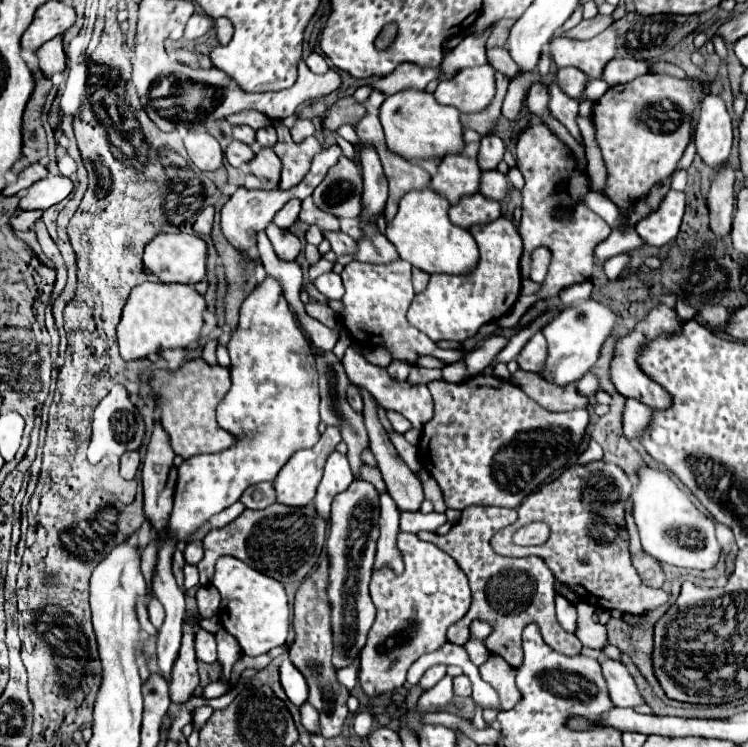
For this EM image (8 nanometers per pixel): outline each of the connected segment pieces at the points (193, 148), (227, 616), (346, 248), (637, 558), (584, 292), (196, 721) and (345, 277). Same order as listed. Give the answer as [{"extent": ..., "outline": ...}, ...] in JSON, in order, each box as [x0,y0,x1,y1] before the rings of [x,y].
[{"extent":[184,131,224,171],"outline":[[[190,131],[184,139],[186,151],[192,159],[192,163],[202,171],[216,171],[224,163],[224,153],[220,149],[220,143],[204,131]]]},{"extent":[212,557,290,657],"outline":[[[222,557],[216,563],[212,585],[222,595],[218,619],[222,621],[222,627],[236,637],[244,655],[256,657],[268,653],[272,647],[284,645],[290,629],[290,611],[282,583],[258,573],[240,559]]]},{"extent":[324,231,358,257],"outline":[[[328,231],[328,233],[324,233],[324,237],[330,241],[332,251],[336,253],[336,257],[354,255],[358,251],[358,243],[352,237],[348,237],[346,233],[342,233],[342,231],[338,231],[338,233],[330,233]]]},{"extent":[626,507,666,587],"outline":[[[632,507],[626,509],[626,525],[628,525],[628,535],[630,535],[632,565],[636,567],[638,575],[642,577],[642,581],[646,585],[650,585],[650,587],[662,587],[664,577],[666,577],[664,571],[662,571],[662,563],[642,549],[640,537],[638,537],[638,529],[636,529],[636,523],[634,523],[634,517],[632,517]]]},{"extent":[560,283,592,305],"outline":[[[582,283],[582,285],[572,285],[572,287],[568,287],[568,289],[564,289],[562,293],[560,293],[560,301],[562,301],[562,305],[572,305],[572,303],[578,303],[578,301],[582,301],[582,299],[586,299],[586,297],[590,297],[592,295],[592,283]]]},{"extent":[192,705,212,729],"outline":[[[204,705],[204,707],[200,707],[200,709],[196,709],[196,713],[194,713],[194,719],[192,719],[192,725],[196,727],[196,729],[200,729],[208,719],[210,719],[210,715],[212,715],[212,707],[208,707],[208,705]]]},{"extent":[340,261,468,363],"outline":[[[350,261],[340,277],[344,283],[344,327],[350,331],[350,335],[362,343],[362,345],[386,345],[394,359],[410,359],[416,363],[418,355],[432,355],[446,363],[454,363],[464,359],[468,353],[466,349],[438,349],[434,341],[430,341],[426,335],[422,335],[418,329],[414,329],[406,321],[406,311],[412,303],[414,291],[412,291],[412,279],[410,279],[412,265],[406,261],[388,263],[388,265],[372,265],[362,261]]]}]

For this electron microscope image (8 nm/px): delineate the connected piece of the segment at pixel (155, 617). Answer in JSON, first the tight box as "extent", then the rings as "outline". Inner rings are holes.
{"extent":[148,599,164,629],"outline":[[[152,599],[152,601],[150,601],[150,605],[148,605],[148,613],[150,613],[150,621],[152,621],[152,625],[154,625],[156,629],[160,629],[162,623],[164,623],[164,607],[162,607],[162,603],[160,603],[158,599]]]}

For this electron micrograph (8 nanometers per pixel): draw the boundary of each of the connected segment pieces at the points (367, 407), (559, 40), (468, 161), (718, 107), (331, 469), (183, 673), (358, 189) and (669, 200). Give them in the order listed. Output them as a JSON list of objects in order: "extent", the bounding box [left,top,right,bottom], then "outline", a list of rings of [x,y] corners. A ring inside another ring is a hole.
[{"extent":[358,387,424,511],"outline":[[[358,387],[358,391],[360,391],[362,399],[364,399],[364,411],[362,411],[362,415],[364,415],[364,425],[366,425],[368,437],[370,437],[370,451],[374,453],[374,457],[376,457],[376,461],[378,461],[378,469],[380,469],[380,473],[382,473],[382,477],[384,477],[384,483],[386,483],[386,487],[388,487],[388,493],[390,493],[390,497],[396,501],[396,505],[398,505],[400,511],[418,511],[420,503],[424,501],[422,483],[420,483],[420,479],[408,469],[408,465],[400,459],[400,455],[396,453],[392,441],[388,439],[388,433],[384,431],[384,427],[382,427],[382,423],[380,423],[380,419],[378,419],[378,403],[376,403],[376,399],[374,399],[374,397],[370,395],[370,391],[366,391],[364,387]]]},{"extent":[550,27,616,79],"outline":[[[608,27],[590,41],[576,41],[564,35],[550,39],[550,55],[558,69],[578,67],[590,79],[598,79],[608,61],[616,55],[614,27]]]},{"extent":[430,143,482,205],"outline":[[[466,143],[462,153],[446,155],[438,165],[438,173],[432,177],[430,189],[438,191],[442,197],[456,205],[462,197],[480,191],[482,171],[476,163],[478,143]]]},{"extent":[694,95,732,167],"outline":[[[706,95],[702,99],[694,143],[700,159],[710,167],[718,167],[728,159],[732,149],[732,121],[720,97]]]},{"extent":[314,451,354,519],"outline":[[[334,451],[328,461],[326,461],[326,469],[324,469],[324,477],[318,485],[318,493],[316,493],[316,499],[314,499],[314,505],[316,505],[316,511],[328,519],[330,517],[330,503],[332,499],[342,493],[350,483],[352,483],[354,475],[350,471],[350,465],[348,465],[348,459],[344,455],[340,455],[338,451]]]},{"extent":[170,623,200,703],"outline":[[[186,623],[182,647],[180,647],[178,659],[176,659],[176,663],[172,667],[172,675],[170,675],[170,699],[172,699],[172,703],[186,703],[194,695],[194,689],[200,683],[192,639],[194,639],[192,623]]]},{"extent":[312,157,362,217],"outline":[[[340,157],[340,161],[328,171],[324,181],[314,189],[312,199],[316,207],[334,217],[358,217],[362,195],[362,173],[348,157]]]},{"extent":[636,189,684,247],"outline":[[[670,189],[660,201],[658,209],[650,211],[644,219],[636,223],[636,231],[646,245],[662,247],[672,239],[676,239],[682,215],[684,215],[684,193]]]}]

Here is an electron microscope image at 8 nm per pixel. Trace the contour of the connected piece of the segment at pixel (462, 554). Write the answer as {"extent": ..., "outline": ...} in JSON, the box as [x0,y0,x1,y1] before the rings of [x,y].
{"extent":[418,505,582,669],"outline":[[[474,505],[466,507],[462,511],[462,519],[448,531],[448,535],[438,535],[430,531],[420,531],[418,537],[422,541],[430,541],[436,547],[440,547],[444,553],[448,553],[458,567],[466,573],[472,589],[472,605],[468,613],[454,623],[448,631],[448,641],[464,645],[468,641],[468,627],[474,619],[486,621],[492,625],[492,633],[486,637],[484,645],[490,653],[504,657],[514,669],[522,665],[522,629],[528,623],[538,623],[540,633],[544,641],[562,655],[580,655],[582,643],[578,637],[562,631],[556,621],[554,611],[554,575],[546,567],[546,563],[538,557],[524,557],[524,559],[512,559],[502,557],[492,551],[490,537],[500,531],[506,525],[512,525],[516,521],[516,509],[504,509],[504,507],[492,507],[492,505]]]}

